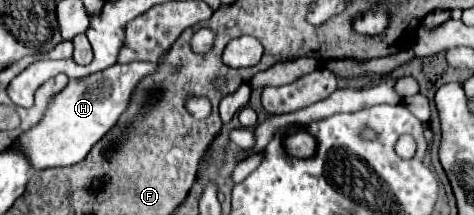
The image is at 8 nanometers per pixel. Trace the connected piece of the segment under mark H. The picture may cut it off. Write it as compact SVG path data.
M162 58L158 62L136 60L130 64L114 64L86 78L70 80L68 86L60 94L56 94L56 98L50 102L40 124L24 132L16 142L26 152L26 158L30 160L32 168L44 170L82 162L92 150L92 146L116 126L118 118L130 104L132 92L136 90L138 82L146 76L152 76L160 62Z

